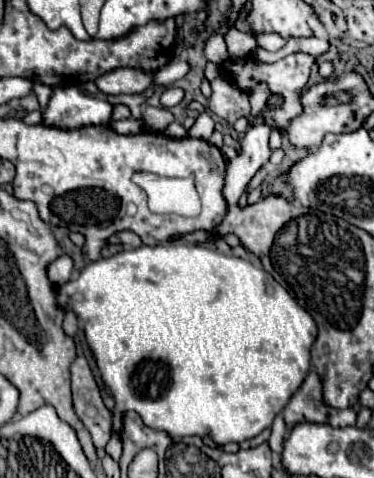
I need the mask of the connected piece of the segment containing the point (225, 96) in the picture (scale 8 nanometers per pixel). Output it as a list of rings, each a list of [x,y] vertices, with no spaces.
[[[216,77],[212,81],[212,97],[210,97],[210,109],[226,119],[230,125],[238,117],[248,117],[250,115],[250,103],[248,95],[242,93],[238,87],[230,85],[224,77]]]

